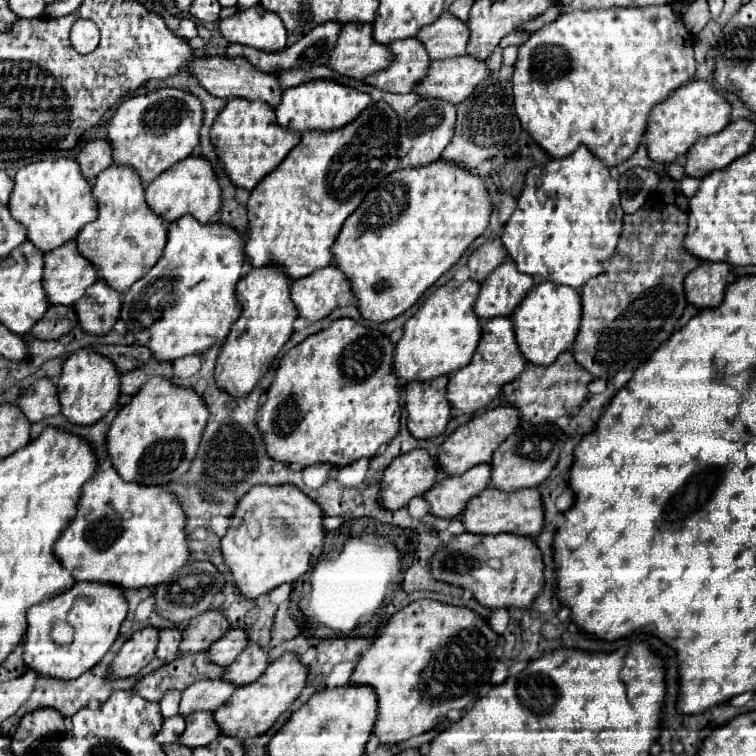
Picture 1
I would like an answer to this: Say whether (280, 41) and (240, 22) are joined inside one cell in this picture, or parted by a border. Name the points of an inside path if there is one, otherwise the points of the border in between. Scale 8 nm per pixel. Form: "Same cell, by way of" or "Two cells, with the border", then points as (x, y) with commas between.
Same cell, by way of (275, 29)

